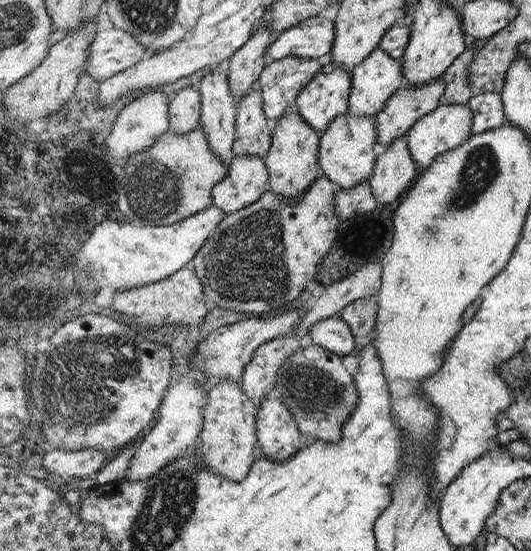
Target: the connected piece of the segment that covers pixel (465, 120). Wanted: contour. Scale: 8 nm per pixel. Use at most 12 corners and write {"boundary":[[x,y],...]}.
{"boundary":[[439,106],[410,128],[420,168],[473,135],[474,113]]}

